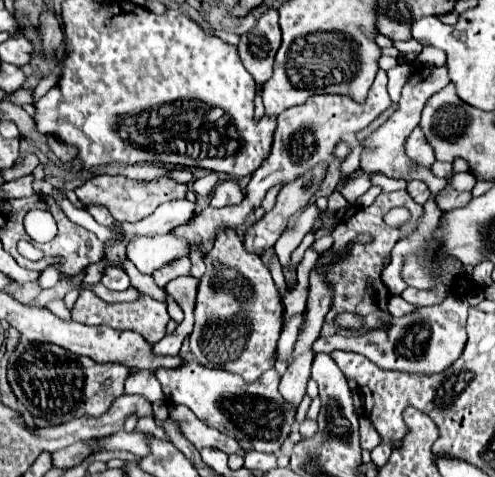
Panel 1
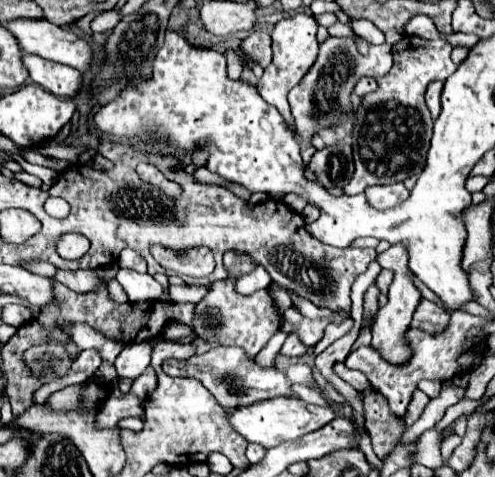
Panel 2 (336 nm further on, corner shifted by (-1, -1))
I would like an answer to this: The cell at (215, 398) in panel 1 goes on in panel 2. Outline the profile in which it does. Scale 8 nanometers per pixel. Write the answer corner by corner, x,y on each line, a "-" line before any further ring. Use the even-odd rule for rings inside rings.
277,397
275,401
263,401
259,405
251,405
249,409
233,411
229,421
235,427
235,431
239,431
247,441
259,443
259,445
265,445
265,449
271,449
281,443
299,439
311,431
317,431
317,429
329,425
335,417
337,415
331,407
319,407
319,405
309,407
309,403
305,403
297,397

